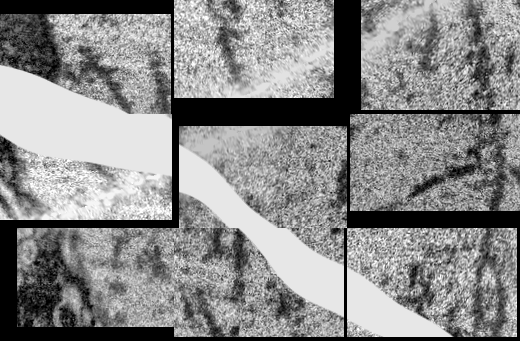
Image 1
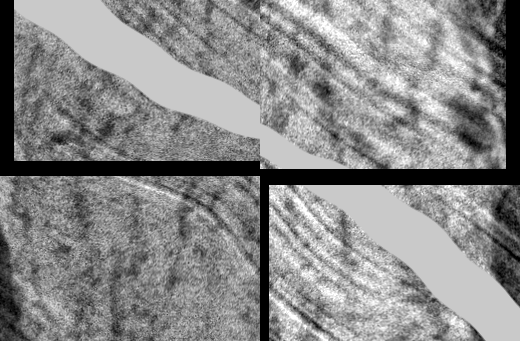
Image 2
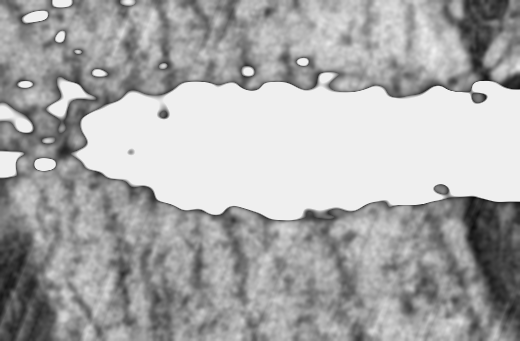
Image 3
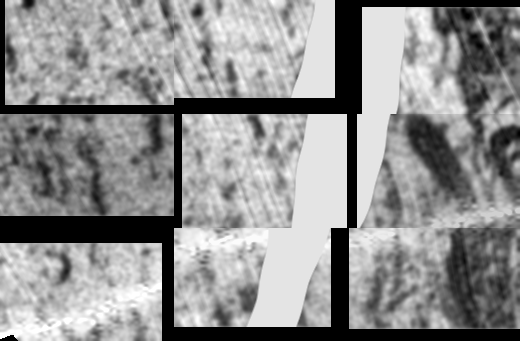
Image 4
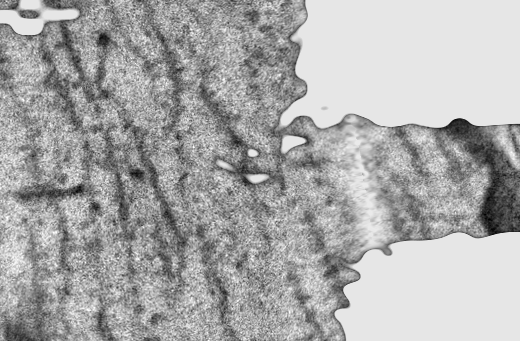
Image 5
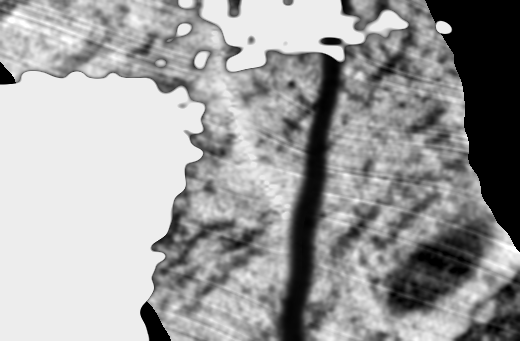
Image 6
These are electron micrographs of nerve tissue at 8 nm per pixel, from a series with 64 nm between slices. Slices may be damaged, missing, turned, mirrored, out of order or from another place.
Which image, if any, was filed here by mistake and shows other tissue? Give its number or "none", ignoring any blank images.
none

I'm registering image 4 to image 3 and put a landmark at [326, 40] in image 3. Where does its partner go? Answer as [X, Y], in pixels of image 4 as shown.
[244, 47]

